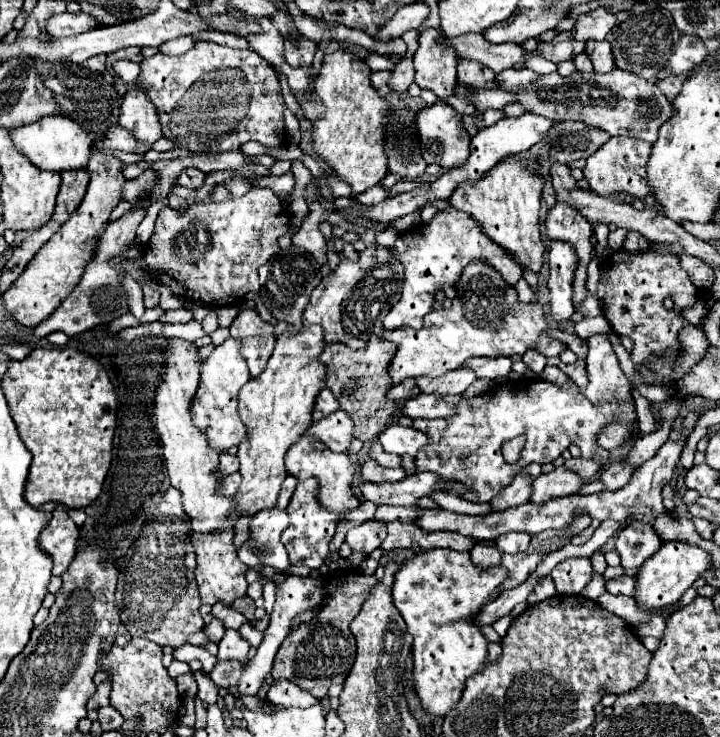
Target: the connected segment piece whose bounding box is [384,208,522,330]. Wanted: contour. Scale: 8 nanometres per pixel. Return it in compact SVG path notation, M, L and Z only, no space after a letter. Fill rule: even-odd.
M454 208L446 212L438 212L428 226L420 224L412 232L410 230L402 232L392 252L398 258L398 262L404 266L404 284L402 284L400 302L392 306L392 310L384 318L386 330L394 330L402 326L412 326L420 330L422 318L432 311L436 292L442 290L444 286L456 286L462 270L470 262L484 260L486 264L490 264L494 270L500 272L500 276L508 286L514 286L522 278L522 268L510 258L510 254L506 254L500 246L494 246L494 242L490 242L486 234L478 230L478 224L474 224L472 218L466 218L466 214Z

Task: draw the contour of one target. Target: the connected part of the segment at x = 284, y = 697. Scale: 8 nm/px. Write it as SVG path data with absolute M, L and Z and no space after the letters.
M272 682L266 698L276 704L276 706L296 706L296 708L308 708L308 706L314 706L316 702L320 702L318 698L314 698L312 694L300 690L298 686L294 686L292 682Z

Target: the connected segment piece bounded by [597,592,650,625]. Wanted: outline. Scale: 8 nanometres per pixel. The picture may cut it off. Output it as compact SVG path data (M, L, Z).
M607 592L604 595L601 595L597 599L597 602L604 609L619 616L630 625L644 623L650 619L650 612L640 610L634 598L630 596L615 596Z

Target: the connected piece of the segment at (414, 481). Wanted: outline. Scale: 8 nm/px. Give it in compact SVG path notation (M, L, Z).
M416 472L412 476L406 476L398 482L358 482L360 492L364 500L376 502L376 504L392 504L392 506L414 506L418 498L430 496L432 490L446 488L446 482L438 482L434 474Z

